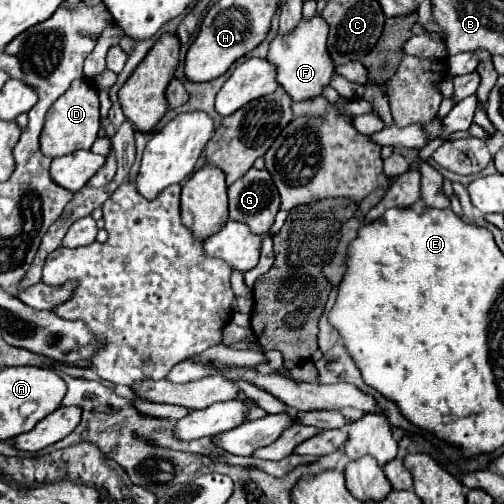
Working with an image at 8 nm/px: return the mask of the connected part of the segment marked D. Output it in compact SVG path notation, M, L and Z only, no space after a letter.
M81 77L71 83L71 87L61 95L53 107L49 109L49 115L45 119L45 127L41 133L41 151L49 157L63 157L69 153L75 153L79 149L91 149L93 141L97 139L99 131L99 95L93 89L93 85Z

